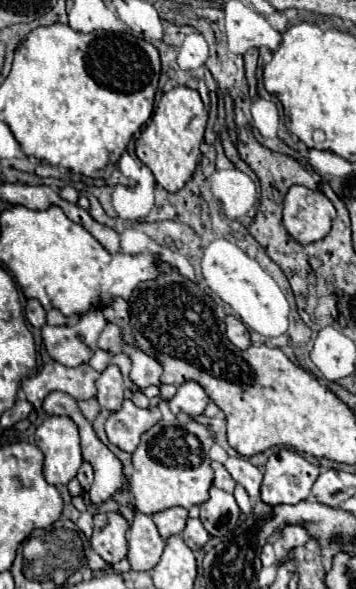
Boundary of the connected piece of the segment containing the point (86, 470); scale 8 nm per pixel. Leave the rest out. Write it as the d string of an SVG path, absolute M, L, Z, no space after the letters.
M83 462L83 466L79 468L79 474L77 474L77 480L81 482L83 490L91 488L91 484L93 484L93 468L91 468L91 464Z

